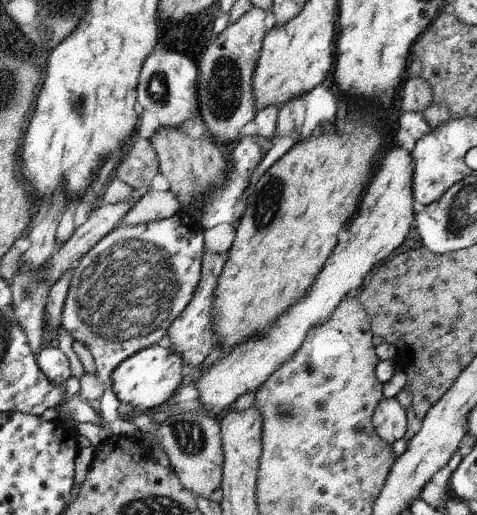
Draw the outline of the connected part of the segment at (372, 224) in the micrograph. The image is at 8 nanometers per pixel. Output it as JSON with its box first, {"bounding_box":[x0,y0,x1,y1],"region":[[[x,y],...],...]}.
{"bounding_box":[196,144,415,417],"region":[[[394,144],[378,163],[378,169],[368,183],[368,191],[360,201],[360,211],[356,219],[350,223],[350,239],[335,247],[323,271],[308,293],[298,303],[289,308],[259,338],[232,348],[206,371],[198,375],[196,389],[200,401],[204,403],[204,412],[221,417],[230,411],[232,403],[240,395],[254,391],[269,379],[283,363],[286,363],[295,351],[306,341],[311,329],[328,319],[335,307],[348,297],[350,291],[358,289],[365,281],[364,277],[372,271],[372,267],[384,261],[396,247],[400,247],[410,233],[412,227],[412,171],[415,169],[414,157],[410,157],[408,149]]]}

